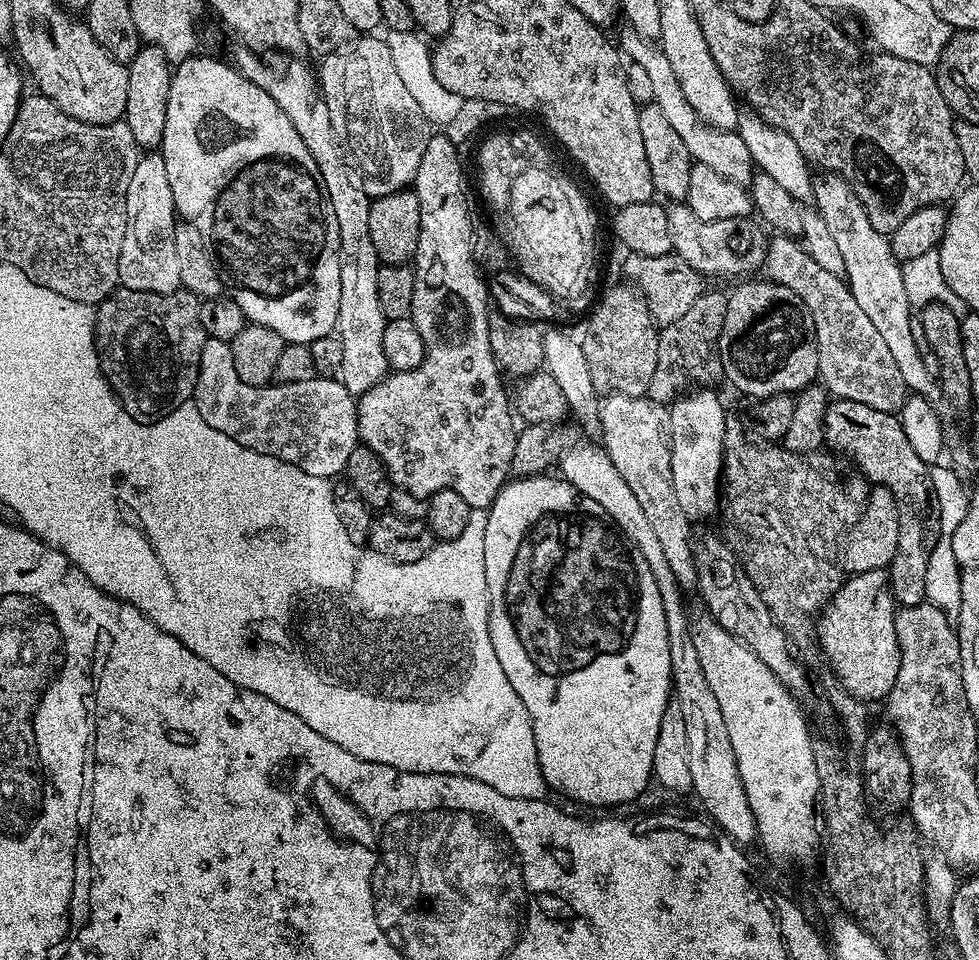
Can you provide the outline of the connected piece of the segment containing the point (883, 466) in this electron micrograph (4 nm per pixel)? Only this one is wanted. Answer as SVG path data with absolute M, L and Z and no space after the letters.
M833 399L825 410L824 439L827 447L833 453L843 454L847 457L867 481L873 485L884 485L893 492L897 504L898 544L897 552L894 554L891 564L886 568L892 585L892 595L896 597L897 605L907 608L915 604L925 603L926 562L930 558L930 550L936 541L936 536L932 534L940 531L940 507L938 507L938 498L934 494L929 461L918 458L918 450L913 450L910 447L910 438L906 434L906 430L902 430L899 415L874 410L874 406L862 406L862 402Z

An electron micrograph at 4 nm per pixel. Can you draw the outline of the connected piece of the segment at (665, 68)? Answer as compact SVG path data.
M624 26L620 32L620 40L618 39L618 48L631 63L646 70L654 90L651 103L656 104L658 110L662 110L662 115L668 119L670 126L674 126L674 131L682 137L682 142L686 142L686 150L690 150L693 161L702 166L710 166L710 170L722 174L722 178L730 178L735 184L751 185L754 165L750 158L750 150L746 150L746 142L742 142L739 132L712 128L698 118L690 102L686 102L686 94L682 94L678 86L678 74L674 74L674 66L670 66L659 43L642 38L631 26Z

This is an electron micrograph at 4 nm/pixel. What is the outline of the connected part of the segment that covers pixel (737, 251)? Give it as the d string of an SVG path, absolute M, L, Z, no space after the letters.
M686 202L669 203L666 209L672 252L690 262L690 266L694 266L694 270L701 276L736 276L740 272L759 269L763 265L764 255L768 253L769 237L764 236L765 229L755 219L743 216L718 218L718 222L702 222L702 218L698 218L698 214L694 214L694 210L690 210Z

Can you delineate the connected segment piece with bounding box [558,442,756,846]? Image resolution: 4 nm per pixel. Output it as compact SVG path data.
M584 443L569 447L560 458L558 472L580 495L585 496L590 502L598 502L598 506L606 510L606 514L620 527L622 535L637 548L642 558L646 558L646 566L650 566L650 574L654 574L654 582L658 582L658 590L662 594L662 610L666 610L666 634L670 638L674 703L678 710L682 710L682 718L686 718L686 738L690 742L688 757L692 779L691 791L696 792L701 806L709 812L707 815L723 835L740 846L745 846L744 844L750 843L751 840L753 843L756 836L756 819L750 810L750 802L746 798L746 790L742 786L740 775L736 772L736 755L730 746L730 734L726 734L726 721L722 719L722 710L718 710L714 690L710 690L706 674L702 674L702 664L698 662L698 649L694 646L690 616L684 613L684 600L680 597L681 585L674 570L670 570L670 562L666 562L666 554L654 535L650 518L646 518L634 490L626 486L626 478L618 474L614 462L610 462L608 452L599 443Z

